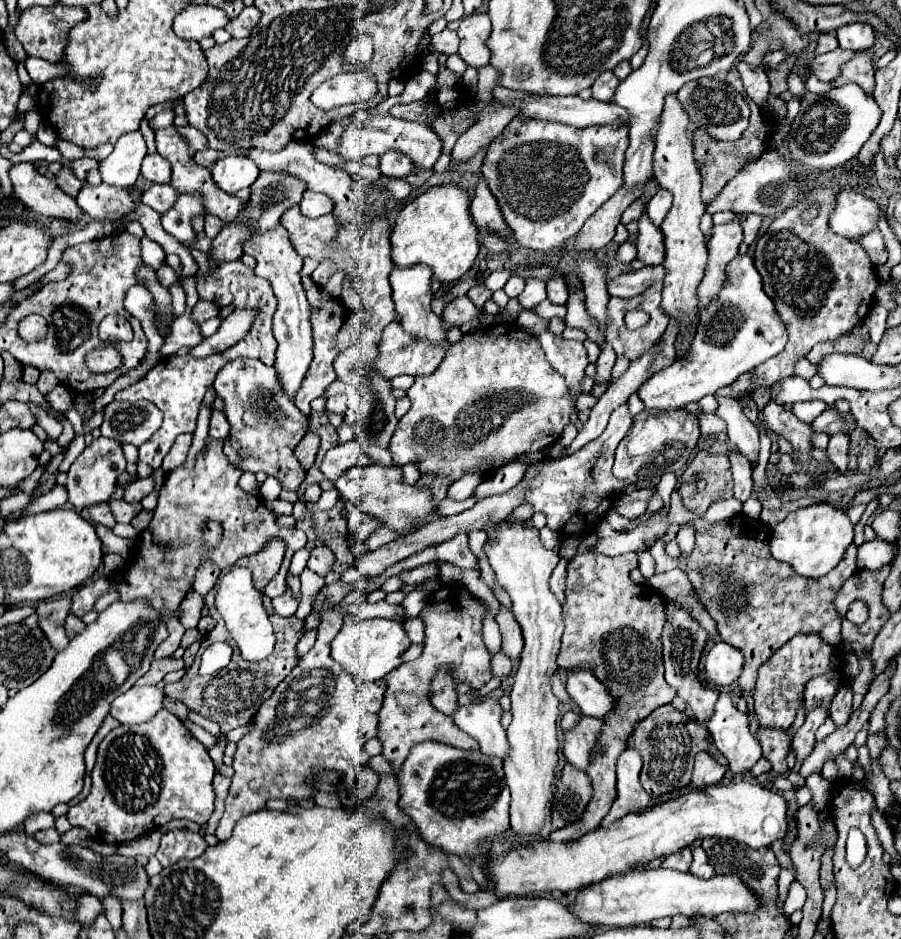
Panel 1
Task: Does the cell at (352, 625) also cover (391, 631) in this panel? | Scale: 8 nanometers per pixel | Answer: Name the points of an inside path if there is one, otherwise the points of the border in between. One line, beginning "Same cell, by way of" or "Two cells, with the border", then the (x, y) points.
Same cell, by way of (380, 643), (391, 634)

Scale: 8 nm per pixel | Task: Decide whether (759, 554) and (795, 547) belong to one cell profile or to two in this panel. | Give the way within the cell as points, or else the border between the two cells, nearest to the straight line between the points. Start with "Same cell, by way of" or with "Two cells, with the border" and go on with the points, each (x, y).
Two cells, with the border (769, 532), (770, 553), (773, 555), (773, 558), (781, 562), (786, 562), (790, 565)

